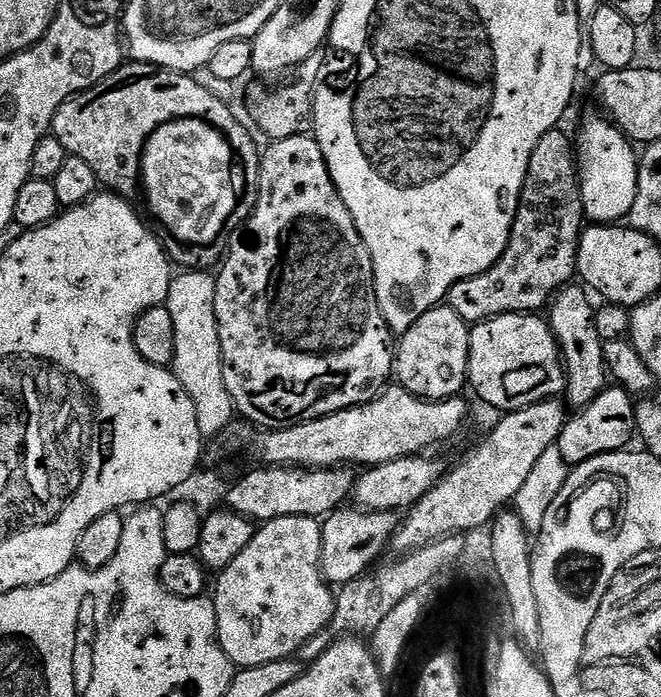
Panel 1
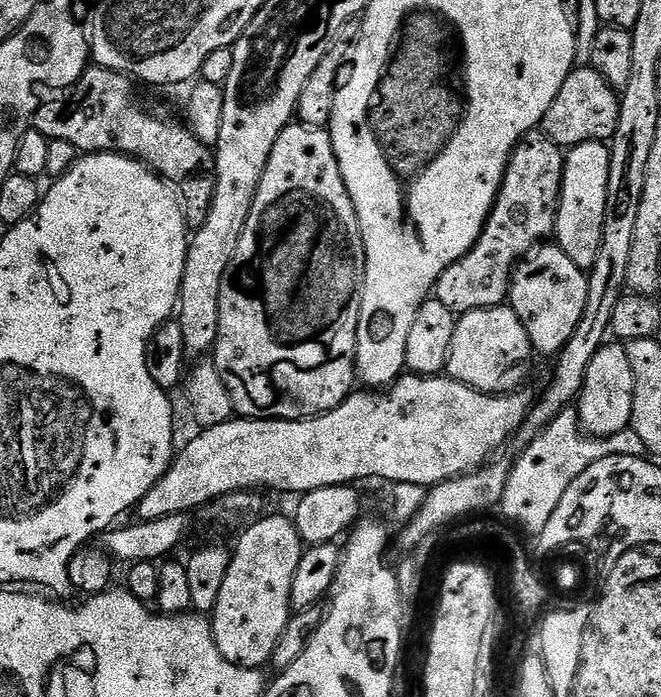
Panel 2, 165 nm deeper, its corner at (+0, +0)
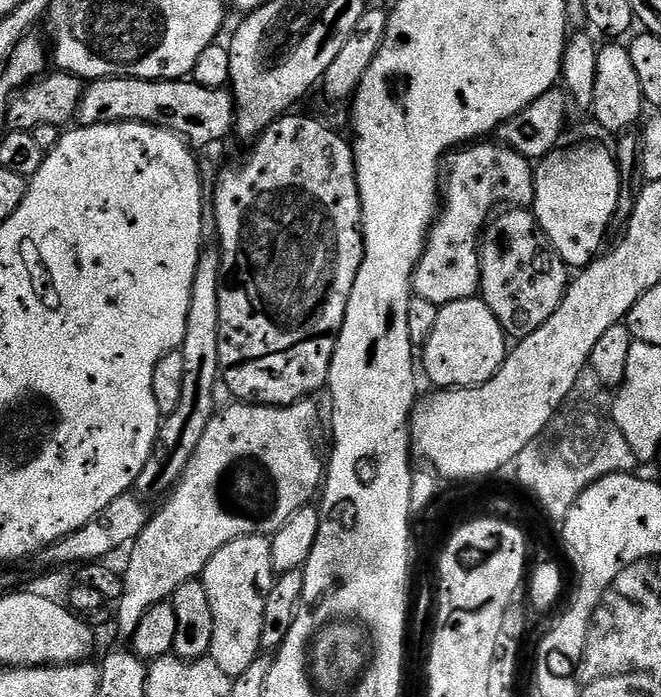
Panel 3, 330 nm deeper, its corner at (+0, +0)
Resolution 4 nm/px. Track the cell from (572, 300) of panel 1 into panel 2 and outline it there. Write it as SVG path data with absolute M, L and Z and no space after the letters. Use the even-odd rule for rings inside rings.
M544 242L532 248L512 270L512 285L508 288L507 307L518 314L518 322L526 326L526 334L537 357L555 358L570 342L578 322L582 322L582 310L586 310L588 277L585 269L574 266L560 247Z

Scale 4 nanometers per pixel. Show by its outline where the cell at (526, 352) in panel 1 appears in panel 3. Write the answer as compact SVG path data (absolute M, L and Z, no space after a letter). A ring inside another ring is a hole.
M482 298L440 305L438 323L423 344L424 372L437 389L476 388L486 383L502 366L510 351L509 337L504 335L498 318Z

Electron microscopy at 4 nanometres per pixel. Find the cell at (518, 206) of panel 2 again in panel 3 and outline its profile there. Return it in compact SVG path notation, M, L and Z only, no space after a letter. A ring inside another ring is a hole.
M488 142L469 143L447 157L442 207L412 276L413 293L426 302L441 305L473 299L480 291L480 242L490 217L505 206L531 209L536 200L533 161L502 143L484 143Z

